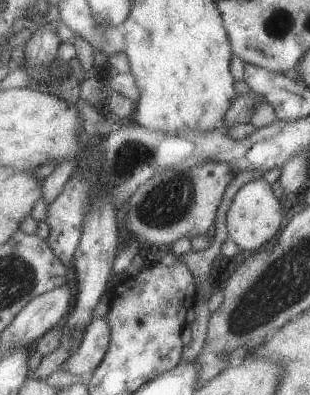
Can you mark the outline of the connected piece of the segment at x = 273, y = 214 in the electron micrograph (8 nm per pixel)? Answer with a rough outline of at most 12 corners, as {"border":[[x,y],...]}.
{"border":[[264,179],[243,184],[225,213],[227,236],[256,250],[280,226],[283,202]]}

